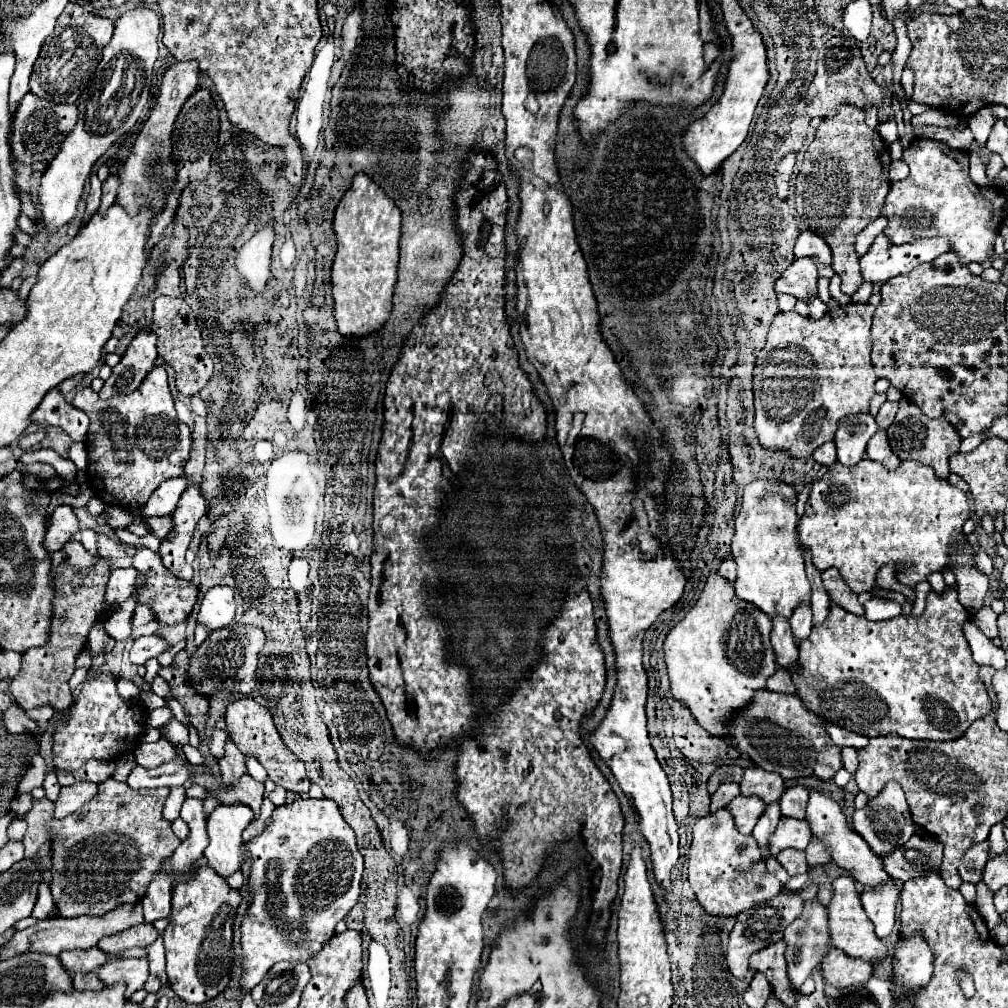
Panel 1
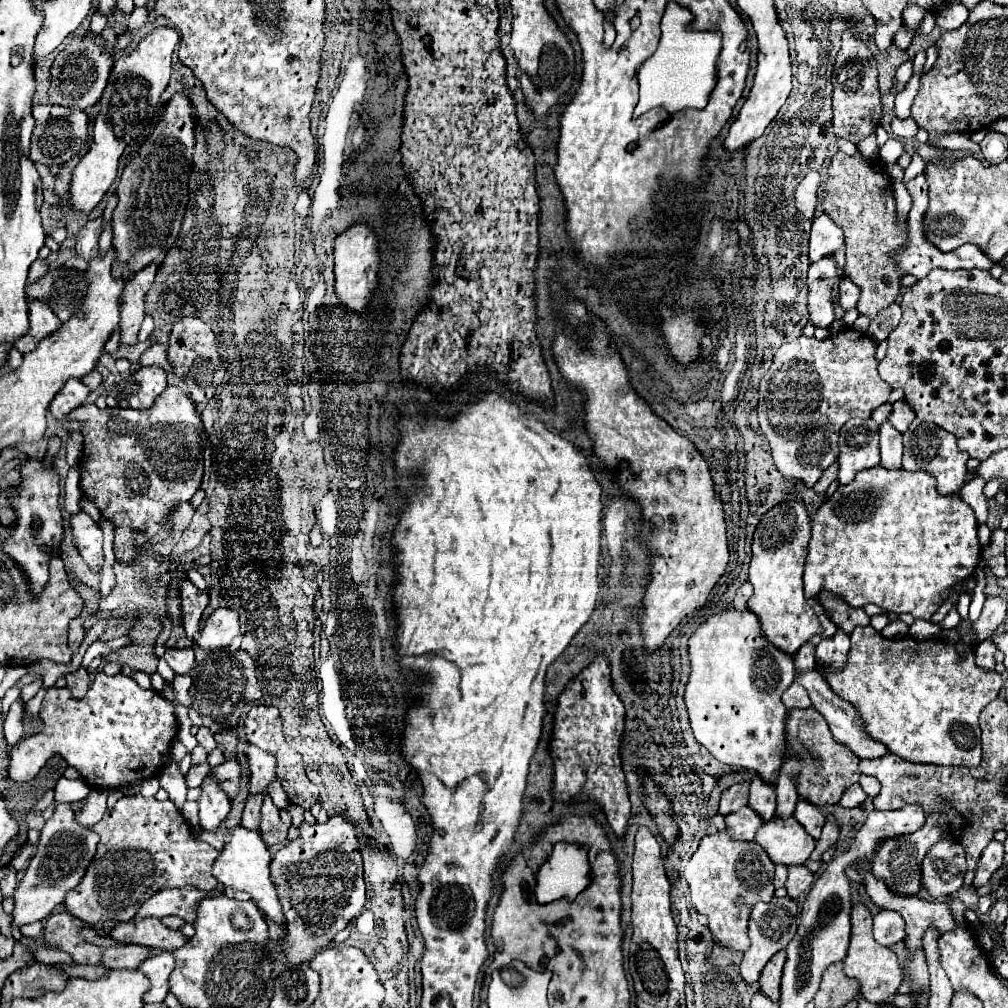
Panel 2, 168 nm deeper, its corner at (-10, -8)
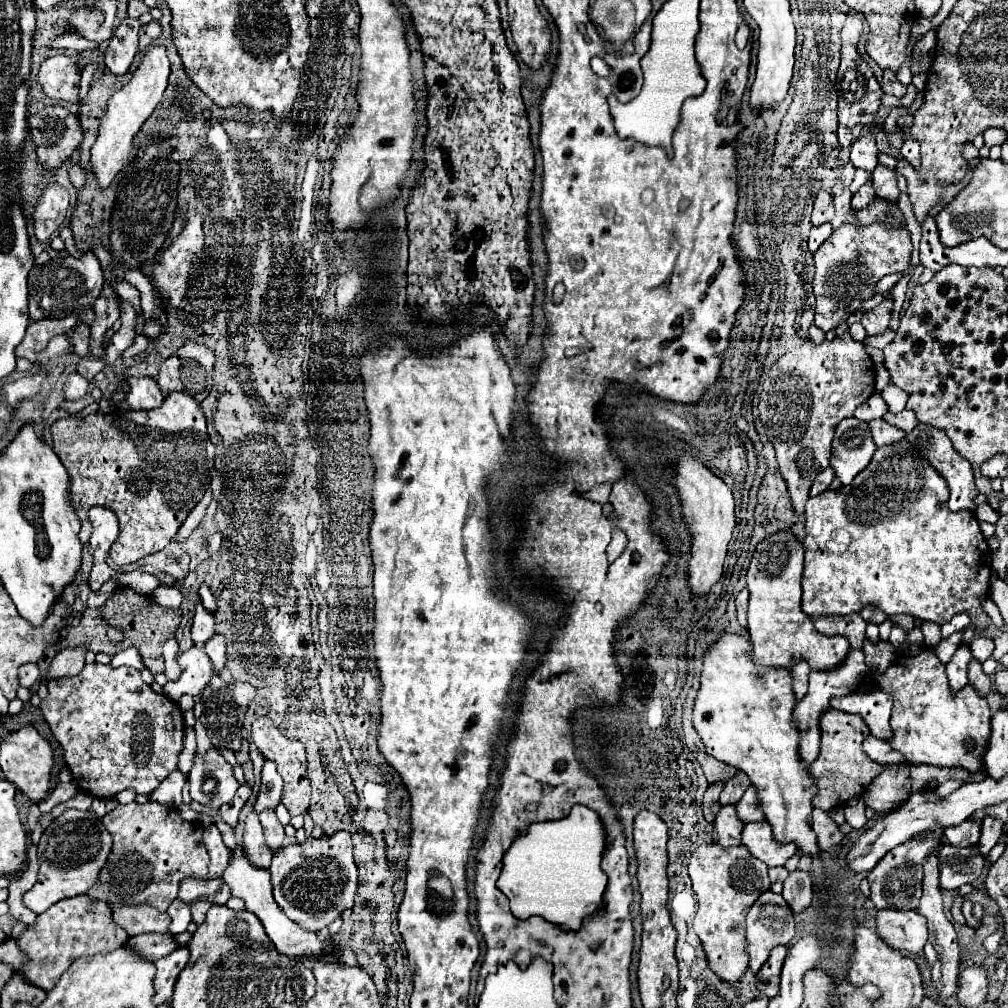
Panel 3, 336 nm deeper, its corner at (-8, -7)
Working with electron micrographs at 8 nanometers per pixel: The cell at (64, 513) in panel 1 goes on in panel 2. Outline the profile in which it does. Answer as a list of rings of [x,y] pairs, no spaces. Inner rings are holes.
[[[79,511],[71,517],[71,531],[81,557],[93,573],[99,573],[103,565],[103,531],[99,523],[93,521],[87,513]]]

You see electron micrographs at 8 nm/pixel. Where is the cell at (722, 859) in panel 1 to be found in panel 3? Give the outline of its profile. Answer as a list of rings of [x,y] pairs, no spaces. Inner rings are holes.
[[[717,842],[701,844],[689,858],[689,878],[699,898],[695,914],[695,934],[703,942],[703,950],[709,960],[709,968],[725,982],[735,984],[747,970],[747,942],[745,942],[745,916],[759,894],[771,888],[767,876],[767,864],[751,856],[741,844],[735,848],[723,848]]]

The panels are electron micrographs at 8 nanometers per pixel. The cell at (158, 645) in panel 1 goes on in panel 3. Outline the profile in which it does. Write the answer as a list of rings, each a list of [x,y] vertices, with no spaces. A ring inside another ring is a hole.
[[[193,646],[177,656],[177,664],[181,668],[181,676],[179,680],[167,682],[163,686],[163,694],[173,702],[177,702],[183,694],[199,696],[213,676],[213,666],[207,654],[203,654],[201,648]]]

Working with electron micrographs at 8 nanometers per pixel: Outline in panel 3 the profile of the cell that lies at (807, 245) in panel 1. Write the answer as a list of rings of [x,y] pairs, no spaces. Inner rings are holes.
[[[821,224],[821,226],[813,226],[811,228],[811,236],[809,236],[809,250],[817,252],[817,248],[821,246],[823,240],[827,240],[833,234],[833,226],[831,224]]]

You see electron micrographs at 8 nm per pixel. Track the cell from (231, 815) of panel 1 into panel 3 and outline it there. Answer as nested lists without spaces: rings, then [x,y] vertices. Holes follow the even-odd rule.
[[[233,852],[233,856],[229,858],[227,870],[223,870],[223,882],[231,888],[233,896],[239,896],[245,900],[245,908],[251,910],[261,924],[265,926],[267,936],[271,938],[271,942],[275,944],[275,948],[281,954],[287,956],[303,956],[303,954],[313,954],[325,948],[325,940],[321,936],[317,936],[315,932],[307,932],[303,928],[299,928],[295,922],[291,922],[275,904],[275,898],[271,894],[271,882],[269,882],[269,870],[267,868],[257,868],[251,866],[251,860],[247,858],[247,852]]]

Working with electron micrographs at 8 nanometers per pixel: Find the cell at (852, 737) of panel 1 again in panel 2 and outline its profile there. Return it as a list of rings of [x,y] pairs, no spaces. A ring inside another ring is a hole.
[[[805,671],[805,675],[797,673],[795,681],[807,689],[807,693],[809,693],[809,697],[811,697],[811,701],[813,701],[813,707],[827,719],[827,723],[829,723],[831,733],[835,735],[835,739],[837,739],[839,743],[843,743],[845,747],[849,747],[851,751],[855,751],[855,755],[857,755],[859,759],[877,759],[877,757],[883,757],[883,755],[889,753],[889,749],[887,749],[883,743],[877,743],[877,741],[865,731],[865,725],[863,725],[861,715],[859,715],[849,703],[845,703],[839,695],[833,693],[833,689],[825,683],[825,679],[821,677],[819,671]]]

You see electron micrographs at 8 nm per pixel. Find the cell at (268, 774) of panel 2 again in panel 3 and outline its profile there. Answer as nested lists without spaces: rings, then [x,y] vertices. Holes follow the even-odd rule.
[[[265,760],[263,764],[263,776],[261,776],[261,788],[257,794],[257,802],[255,802],[255,810],[261,812],[263,808],[275,808],[281,802],[281,786],[283,780],[277,772],[275,762]]]

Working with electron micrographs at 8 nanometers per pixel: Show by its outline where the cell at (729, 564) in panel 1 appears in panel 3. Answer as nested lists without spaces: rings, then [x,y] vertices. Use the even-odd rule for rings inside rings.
[[[741,590],[737,594],[737,598],[735,598],[735,602],[737,602],[737,620],[739,620],[739,624],[743,628],[747,626],[747,616],[745,616],[745,612],[747,612],[747,598],[749,598],[747,590]]]

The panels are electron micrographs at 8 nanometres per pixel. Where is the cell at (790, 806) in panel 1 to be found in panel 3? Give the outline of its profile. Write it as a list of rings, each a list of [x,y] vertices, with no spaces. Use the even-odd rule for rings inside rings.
[[[813,808],[813,832],[817,834],[817,844],[821,850],[829,850],[831,846],[839,844],[843,840],[843,834],[839,832],[839,826],[827,816],[827,812]]]

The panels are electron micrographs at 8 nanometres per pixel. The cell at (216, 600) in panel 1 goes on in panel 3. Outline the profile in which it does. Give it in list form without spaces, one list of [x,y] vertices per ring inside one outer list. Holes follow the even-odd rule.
[[[213,634],[213,638],[209,638],[203,646],[203,652],[209,654],[213,668],[219,672],[223,670],[223,662],[225,662],[225,636],[223,634]]]

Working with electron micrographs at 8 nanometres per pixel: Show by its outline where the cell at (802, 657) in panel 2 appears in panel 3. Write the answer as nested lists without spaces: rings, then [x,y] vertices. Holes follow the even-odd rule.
[[[797,662],[793,668],[791,668],[791,676],[793,676],[793,690],[795,690],[795,696],[797,700],[801,700],[807,692],[807,678],[809,678],[809,672],[811,668],[807,666],[807,662]]]

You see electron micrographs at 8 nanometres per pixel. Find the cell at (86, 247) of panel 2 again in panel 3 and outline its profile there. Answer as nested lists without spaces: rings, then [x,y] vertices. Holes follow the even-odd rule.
[[[91,250],[83,252],[81,258],[63,260],[57,270],[53,264],[33,266],[29,272],[29,316],[39,318],[65,318],[83,306],[91,306],[103,288],[103,270]]]

